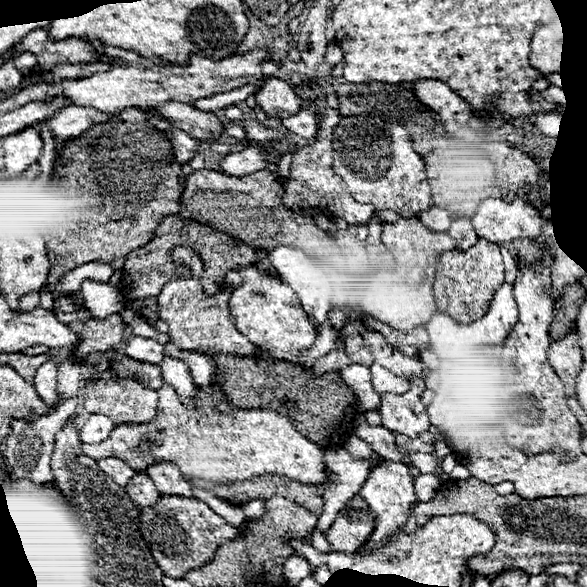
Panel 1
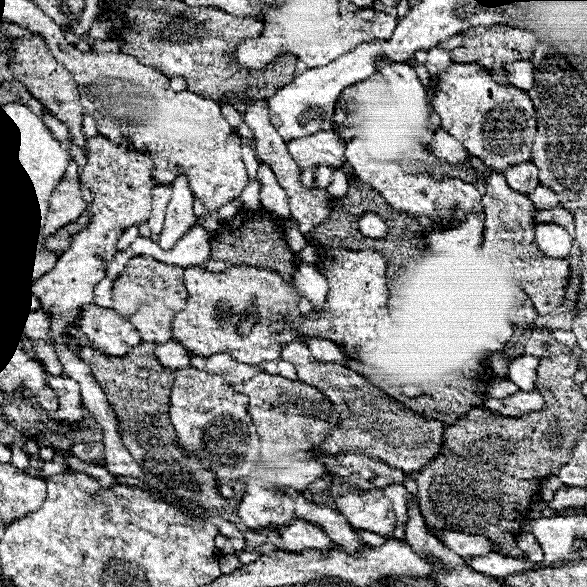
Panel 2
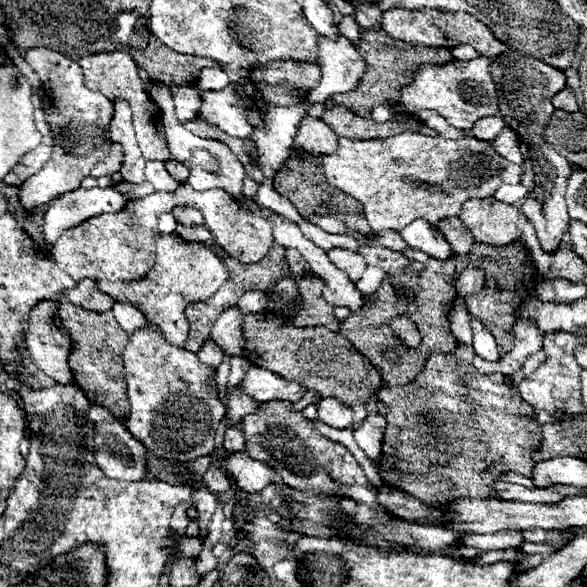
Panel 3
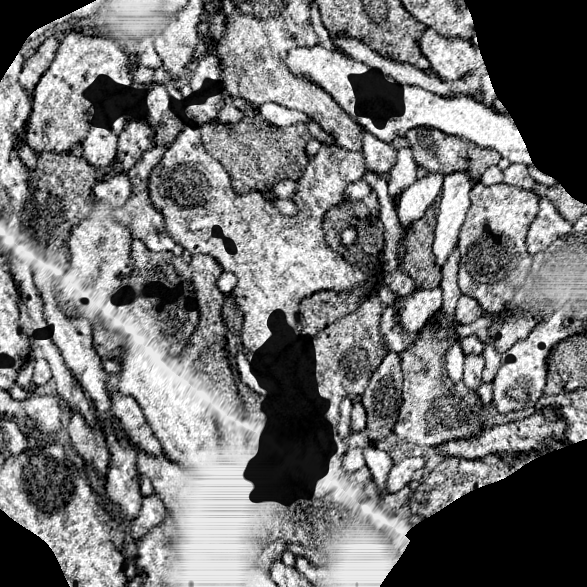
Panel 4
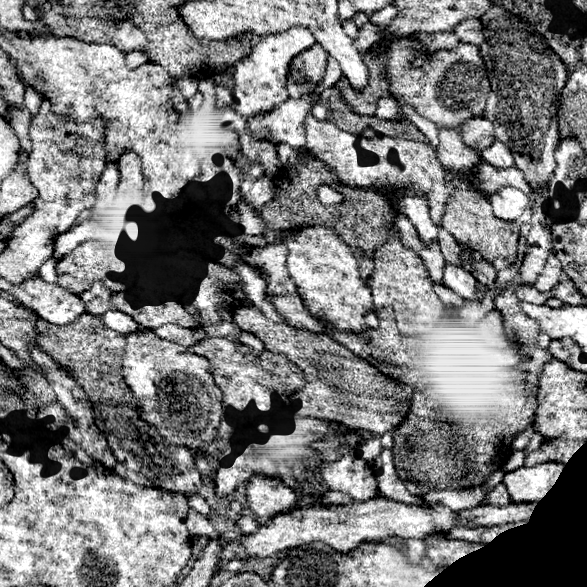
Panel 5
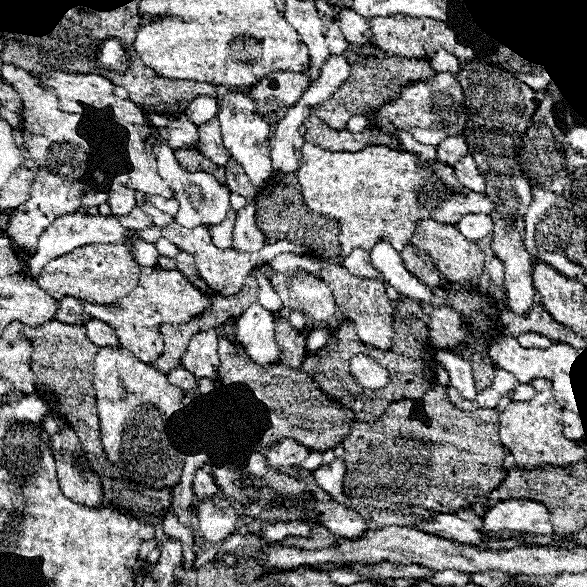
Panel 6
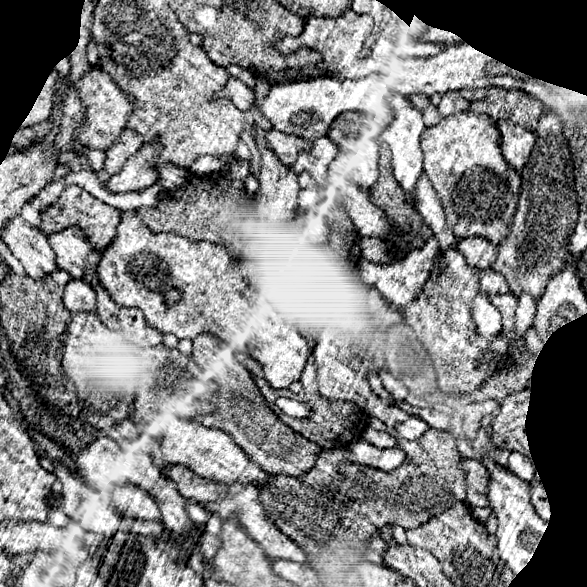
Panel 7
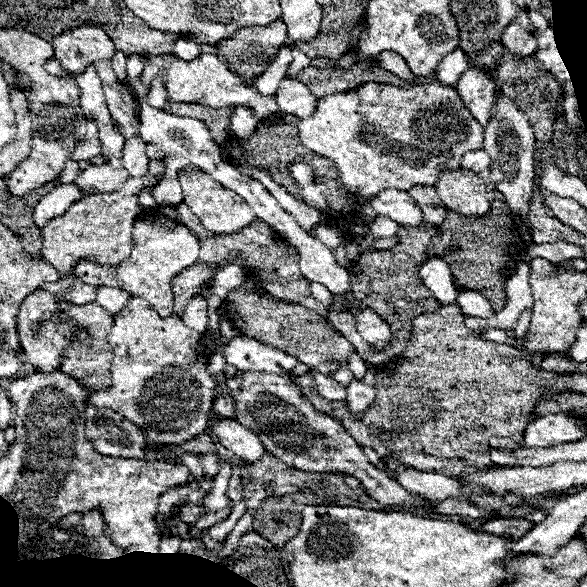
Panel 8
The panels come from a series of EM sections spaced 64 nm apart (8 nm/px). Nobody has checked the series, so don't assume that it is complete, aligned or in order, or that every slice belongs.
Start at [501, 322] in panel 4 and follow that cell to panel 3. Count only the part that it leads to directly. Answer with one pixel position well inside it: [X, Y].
[531, 87]

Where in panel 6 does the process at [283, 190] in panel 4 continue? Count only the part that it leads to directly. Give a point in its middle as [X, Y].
[246, 237]

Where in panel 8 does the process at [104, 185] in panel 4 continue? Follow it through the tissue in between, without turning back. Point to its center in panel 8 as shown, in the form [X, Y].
[113, 299]

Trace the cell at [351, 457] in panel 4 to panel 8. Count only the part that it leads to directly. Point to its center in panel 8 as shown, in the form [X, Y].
[472, 303]

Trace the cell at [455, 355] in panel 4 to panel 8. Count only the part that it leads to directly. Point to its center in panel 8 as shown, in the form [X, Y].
[477, 161]

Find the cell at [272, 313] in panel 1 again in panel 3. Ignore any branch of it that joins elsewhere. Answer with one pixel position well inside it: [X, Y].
[349, 261]

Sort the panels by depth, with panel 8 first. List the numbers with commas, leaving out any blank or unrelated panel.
8, 3, 6, 1, 5, 2, 7, 4

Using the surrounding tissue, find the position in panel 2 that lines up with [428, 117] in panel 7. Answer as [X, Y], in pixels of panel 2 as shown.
[425, 79]

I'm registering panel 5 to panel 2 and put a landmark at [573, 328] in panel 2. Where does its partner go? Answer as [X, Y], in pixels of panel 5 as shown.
[535, 286]

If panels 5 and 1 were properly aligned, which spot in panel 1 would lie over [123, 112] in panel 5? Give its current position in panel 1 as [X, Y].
[502, 444]

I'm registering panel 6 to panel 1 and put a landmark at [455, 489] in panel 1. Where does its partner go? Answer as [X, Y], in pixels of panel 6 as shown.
[168, 104]

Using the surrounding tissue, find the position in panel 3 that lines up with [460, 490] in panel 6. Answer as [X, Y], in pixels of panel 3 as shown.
[499, 455]

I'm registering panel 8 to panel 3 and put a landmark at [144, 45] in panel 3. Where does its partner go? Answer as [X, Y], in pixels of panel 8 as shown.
[113, 20]

